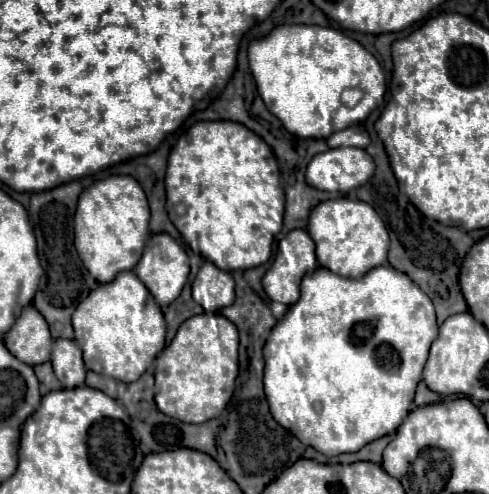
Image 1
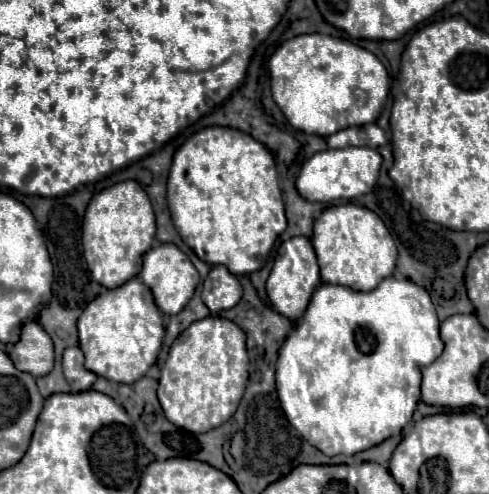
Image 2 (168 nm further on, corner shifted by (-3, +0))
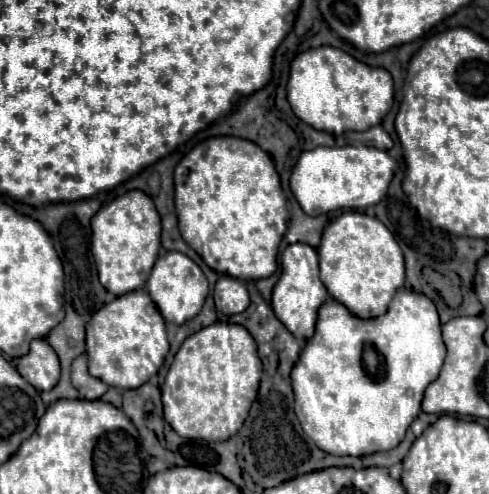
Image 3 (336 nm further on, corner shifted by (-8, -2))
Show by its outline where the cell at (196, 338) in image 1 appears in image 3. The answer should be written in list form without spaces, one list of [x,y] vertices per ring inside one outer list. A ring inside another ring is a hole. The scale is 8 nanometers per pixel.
[[[214,322],[184,340],[162,386],[164,418],[188,440],[224,442],[240,430],[256,400],[262,376],[256,342],[240,324]]]

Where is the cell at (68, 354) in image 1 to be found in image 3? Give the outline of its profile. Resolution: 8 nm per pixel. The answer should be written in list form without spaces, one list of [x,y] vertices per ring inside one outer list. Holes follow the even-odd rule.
[[[86,354],[78,356],[72,364],[72,384],[80,392],[82,400],[98,400],[108,390],[108,384],[90,376]]]

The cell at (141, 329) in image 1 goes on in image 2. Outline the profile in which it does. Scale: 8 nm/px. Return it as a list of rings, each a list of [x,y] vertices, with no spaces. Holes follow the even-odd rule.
[[[137,278],[127,280],[127,284],[99,294],[77,322],[79,346],[85,354],[85,368],[113,382],[133,384],[137,382],[151,364],[155,364],[165,326],[161,312],[151,296],[151,290]]]

